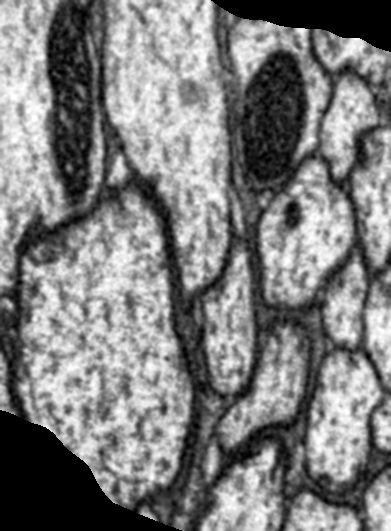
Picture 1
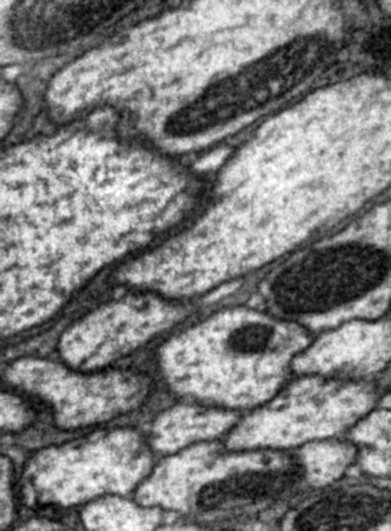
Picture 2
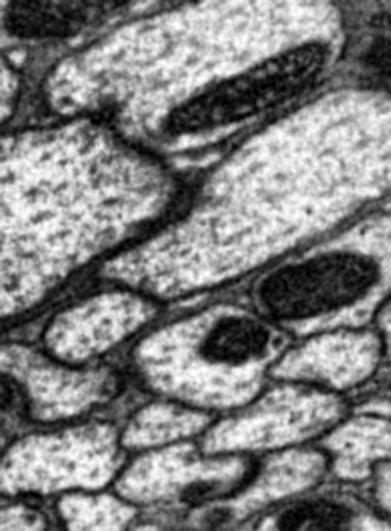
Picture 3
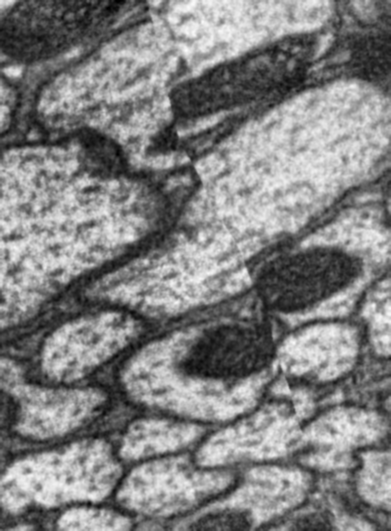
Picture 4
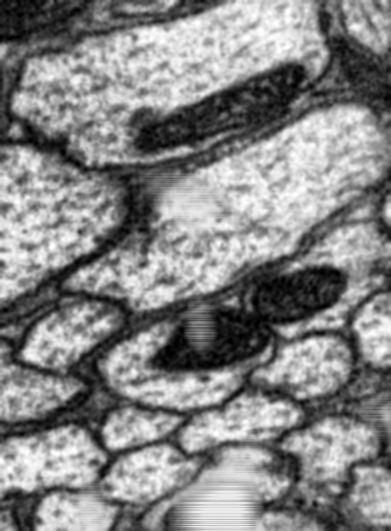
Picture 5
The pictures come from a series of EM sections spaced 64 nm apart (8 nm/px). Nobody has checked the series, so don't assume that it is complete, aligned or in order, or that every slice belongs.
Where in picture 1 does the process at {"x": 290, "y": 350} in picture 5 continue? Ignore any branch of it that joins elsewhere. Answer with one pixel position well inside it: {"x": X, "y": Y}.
{"x": 352, "y": 111}

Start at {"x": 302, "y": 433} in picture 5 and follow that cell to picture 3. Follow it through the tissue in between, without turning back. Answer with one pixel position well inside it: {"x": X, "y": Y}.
{"x": 361, "y": 442}

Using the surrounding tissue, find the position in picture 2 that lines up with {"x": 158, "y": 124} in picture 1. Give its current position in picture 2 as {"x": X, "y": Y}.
{"x": 284, "y": 171}

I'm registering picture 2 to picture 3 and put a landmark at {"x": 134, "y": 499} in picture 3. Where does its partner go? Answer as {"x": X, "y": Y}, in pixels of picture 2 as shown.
{"x": 149, "y": 508}

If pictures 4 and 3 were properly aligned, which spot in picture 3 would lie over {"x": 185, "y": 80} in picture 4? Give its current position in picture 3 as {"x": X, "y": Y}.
{"x": 187, "y": 98}

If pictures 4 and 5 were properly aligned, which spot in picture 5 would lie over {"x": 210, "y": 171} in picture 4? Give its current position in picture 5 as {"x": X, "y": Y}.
{"x": 208, "y": 188}

